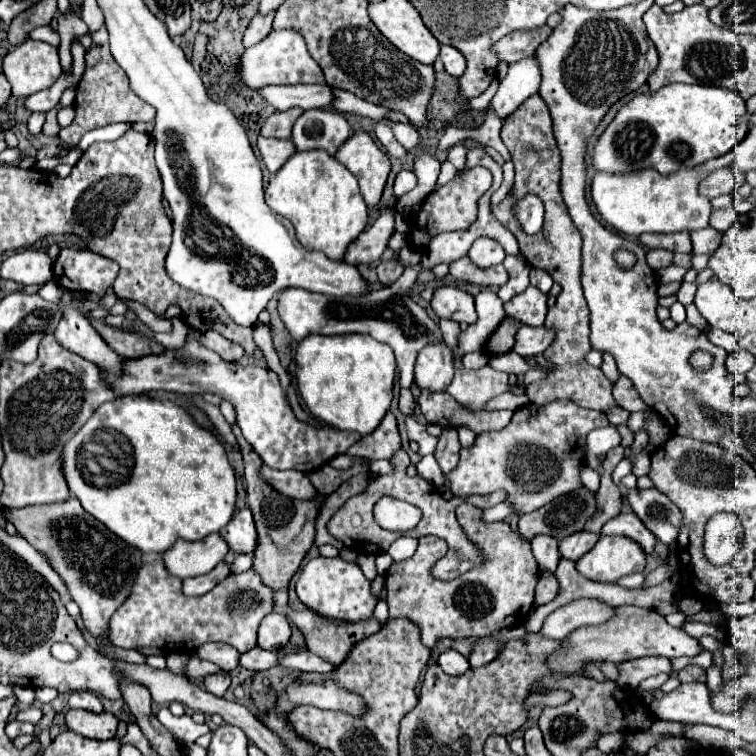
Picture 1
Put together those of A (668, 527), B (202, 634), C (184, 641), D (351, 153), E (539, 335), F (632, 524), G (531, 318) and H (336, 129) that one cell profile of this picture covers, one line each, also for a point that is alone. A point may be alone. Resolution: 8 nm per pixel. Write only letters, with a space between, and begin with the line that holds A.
A
B C
D
E
F
G
H

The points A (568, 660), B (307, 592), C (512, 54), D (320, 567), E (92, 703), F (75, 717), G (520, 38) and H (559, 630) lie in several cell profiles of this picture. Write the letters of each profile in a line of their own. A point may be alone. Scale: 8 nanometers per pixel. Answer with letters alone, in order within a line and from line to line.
A
B D
C G
E
F
H

